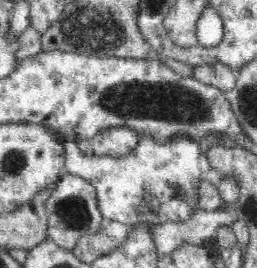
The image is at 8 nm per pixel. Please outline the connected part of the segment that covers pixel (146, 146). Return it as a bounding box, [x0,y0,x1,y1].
[63,134,202,228]

